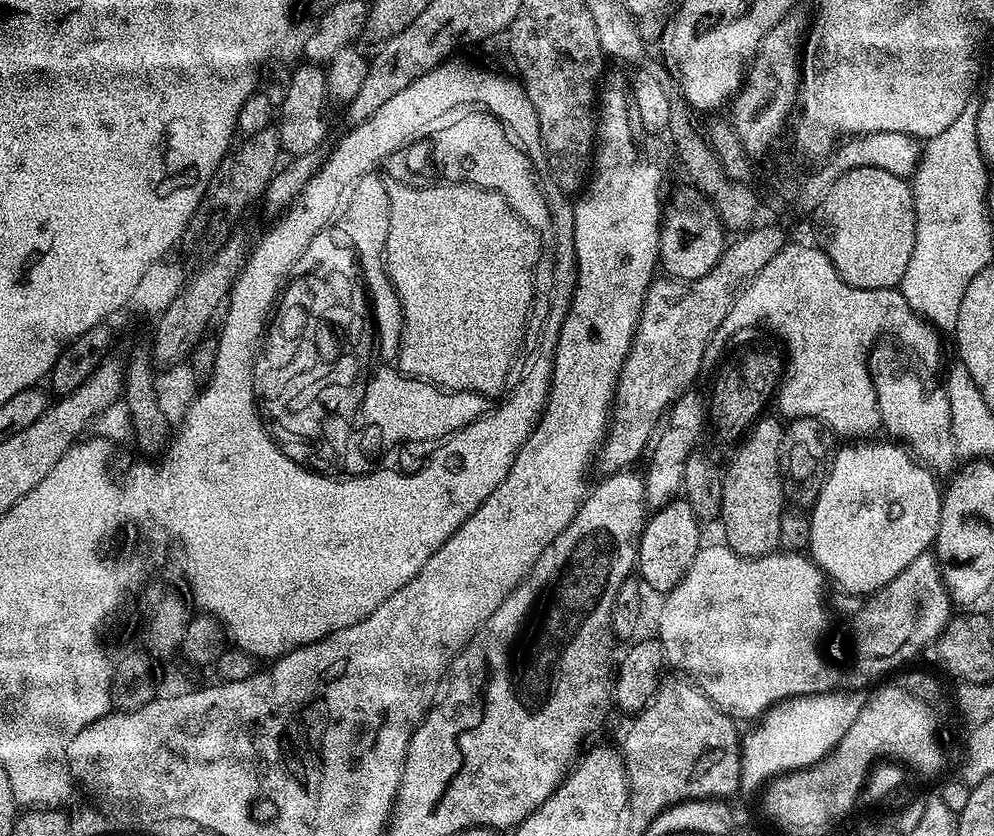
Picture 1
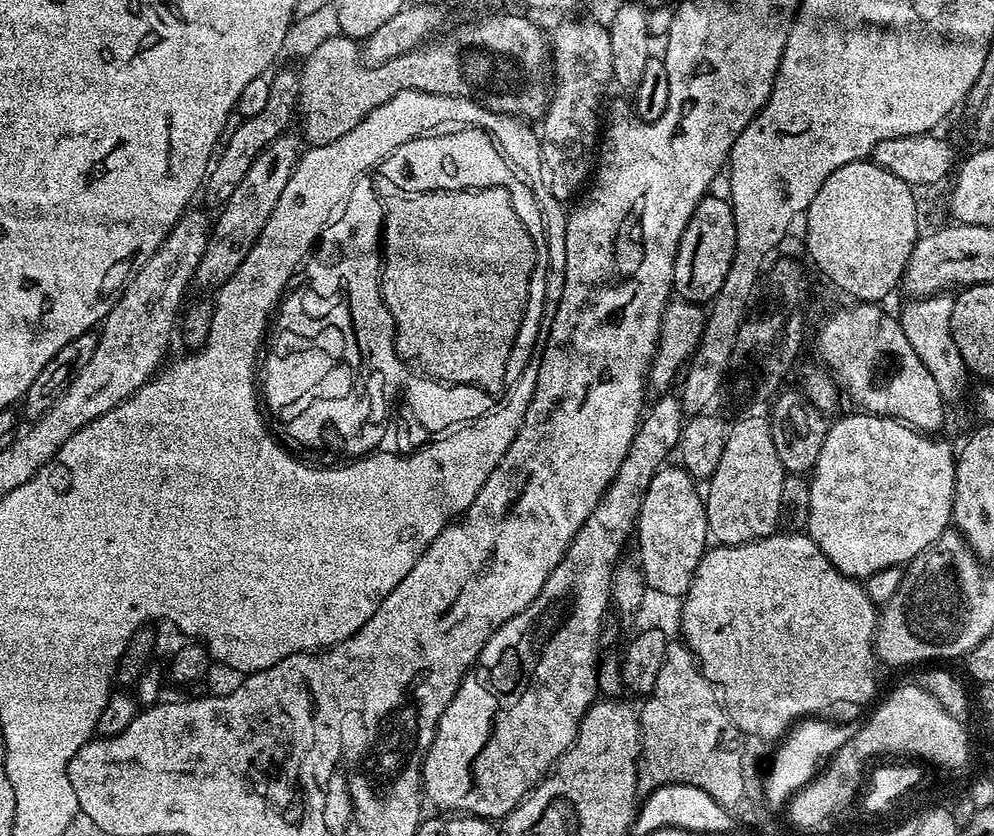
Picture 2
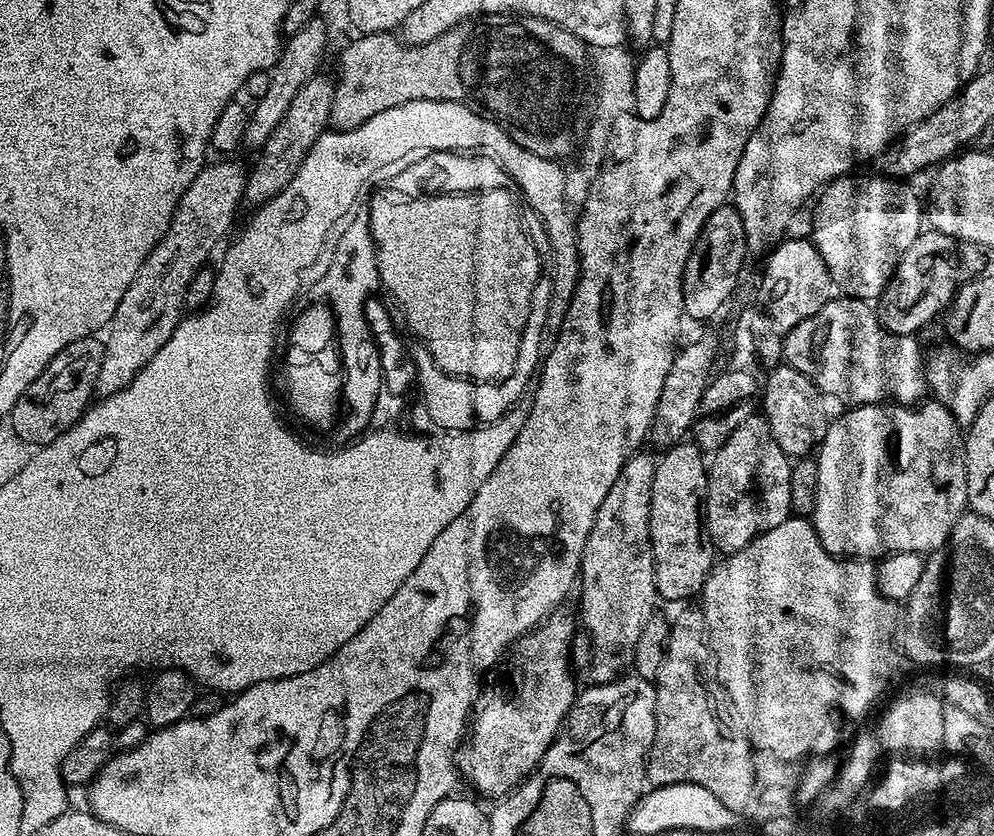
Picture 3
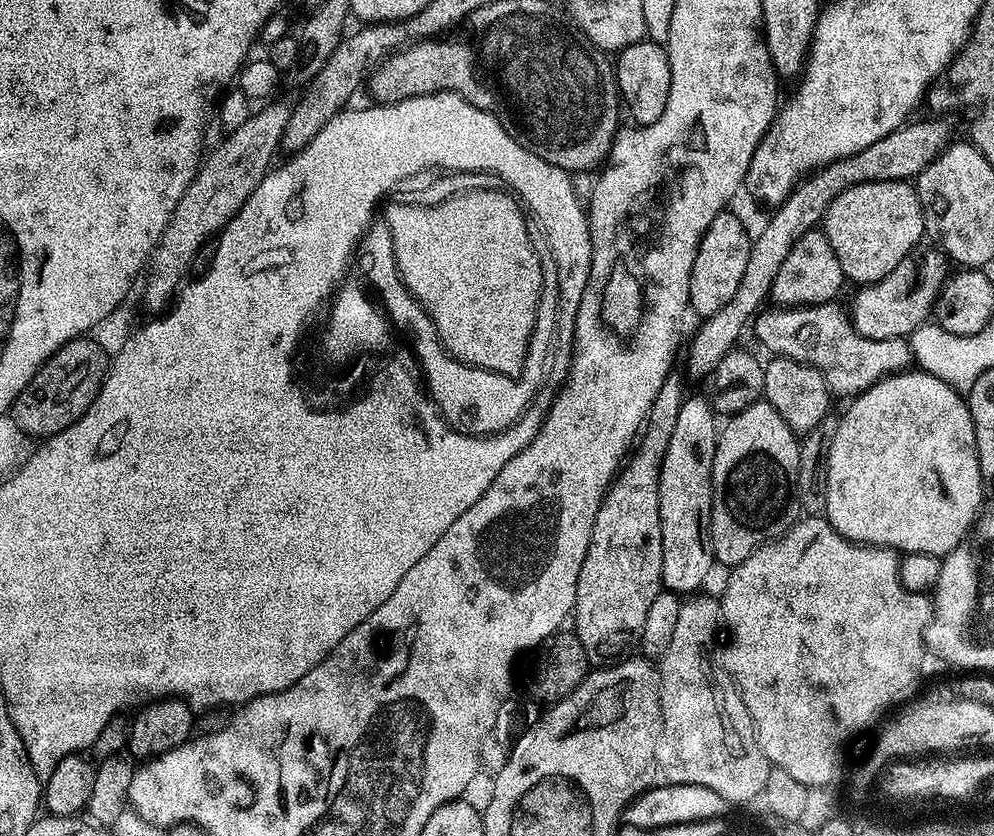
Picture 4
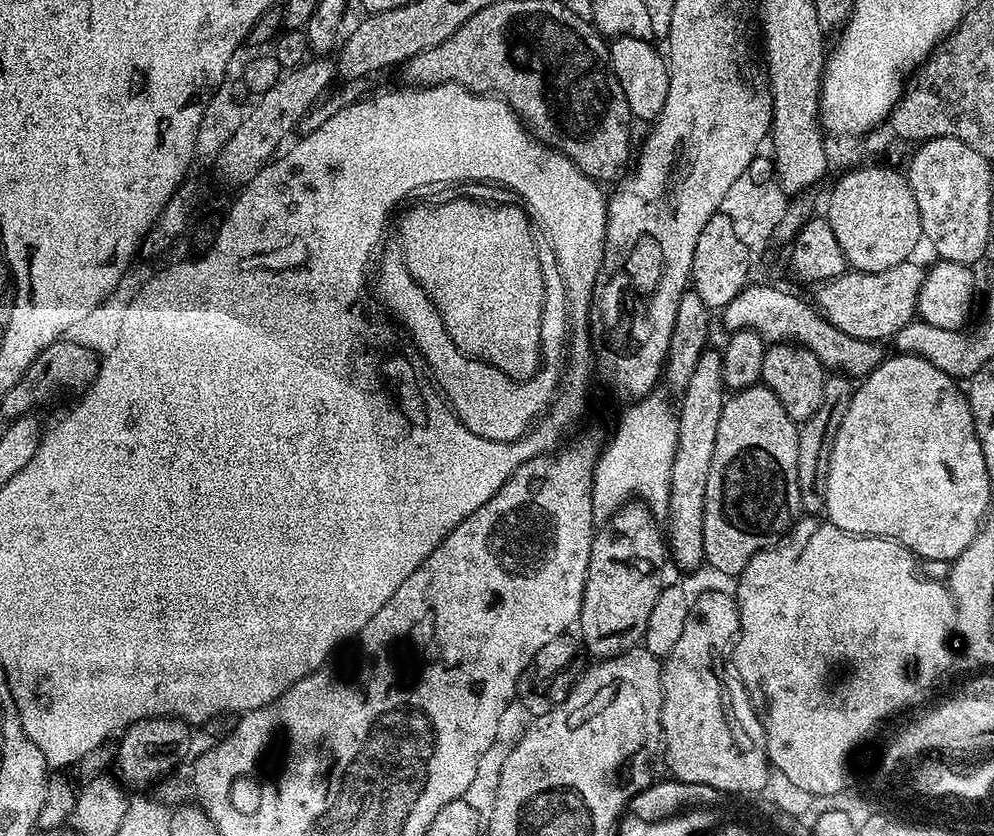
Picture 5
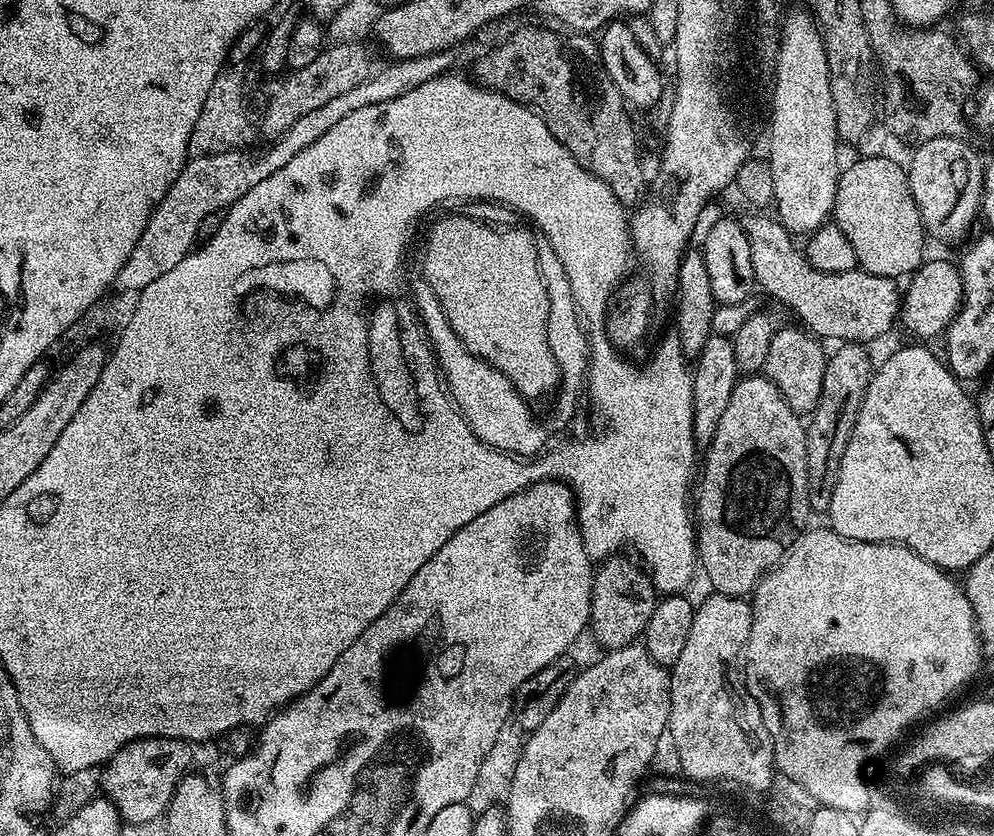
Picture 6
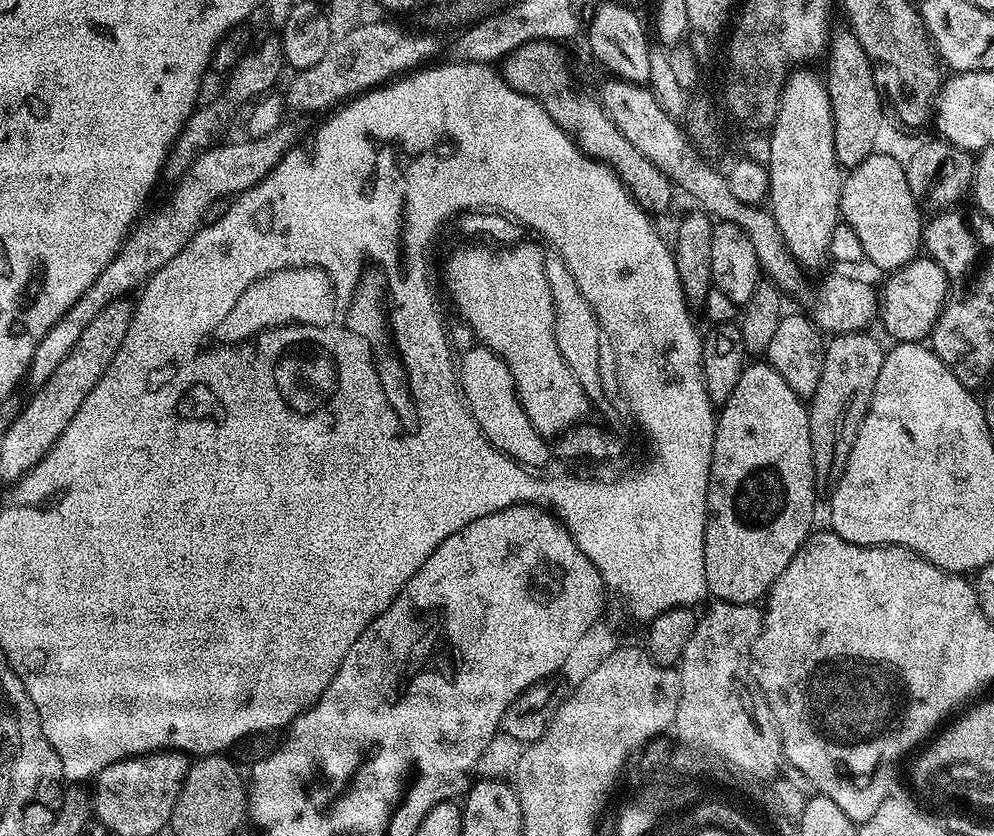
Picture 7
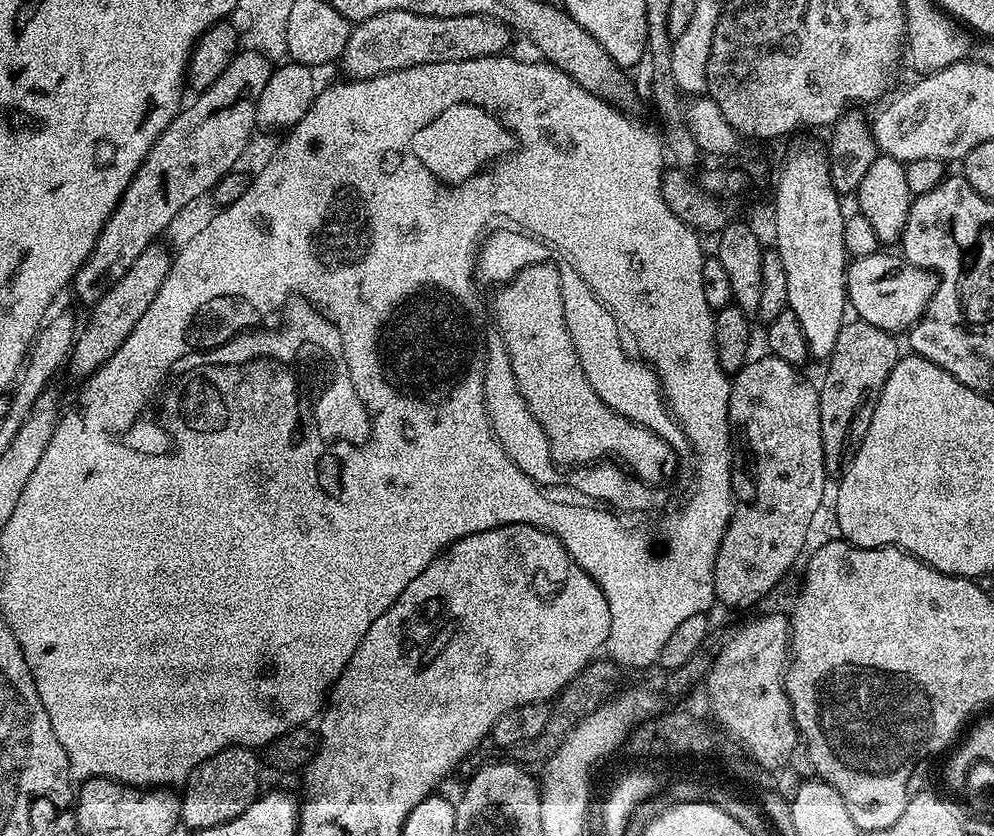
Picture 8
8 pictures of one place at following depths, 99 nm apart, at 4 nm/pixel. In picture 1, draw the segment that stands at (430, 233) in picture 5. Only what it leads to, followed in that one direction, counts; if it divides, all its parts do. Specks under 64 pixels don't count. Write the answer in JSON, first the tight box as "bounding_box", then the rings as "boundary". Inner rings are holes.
{"bounding_box":[384,178,542,396],"boundary":[[[392,178],[385,183],[384,193],[388,196],[388,233],[384,243],[384,269],[387,272],[388,281],[400,300],[404,321],[404,329],[400,331],[398,343],[399,371],[414,379],[439,385],[440,388],[447,389],[449,392],[463,394],[477,392],[480,396],[498,395],[504,387],[509,387],[510,366],[521,355],[520,343],[526,340],[528,316],[532,312],[532,283],[536,277],[536,263],[542,251],[538,234],[508,205],[506,197],[493,192],[490,188],[478,188],[474,184],[451,182],[417,186],[415,183],[400,183]]]}

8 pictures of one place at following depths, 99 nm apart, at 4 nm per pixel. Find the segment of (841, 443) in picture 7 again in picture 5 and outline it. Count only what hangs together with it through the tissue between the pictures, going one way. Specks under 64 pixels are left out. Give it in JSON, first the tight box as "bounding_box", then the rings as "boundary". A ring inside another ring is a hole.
{"bounding_box":[798,374,854,518],"boundary":[[[832,374],[824,381],[824,397],[822,406],[814,410],[809,420],[799,425],[798,431],[798,494],[800,507],[809,517],[816,518],[824,512],[826,502],[826,482],[830,474],[830,454],[834,450],[834,438],[838,434],[838,426],[842,426],[842,418],[846,418],[846,410],[850,410],[854,384],[843,374]]]}

